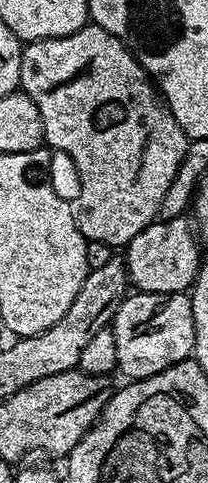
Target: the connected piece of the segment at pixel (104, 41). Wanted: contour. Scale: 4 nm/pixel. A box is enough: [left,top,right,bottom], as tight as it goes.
[19,22,189,246]

